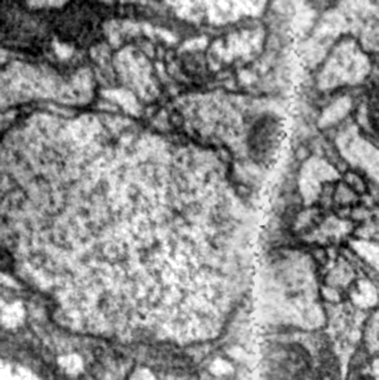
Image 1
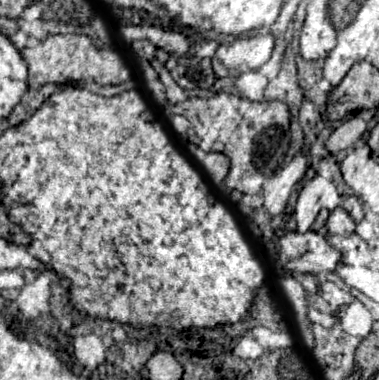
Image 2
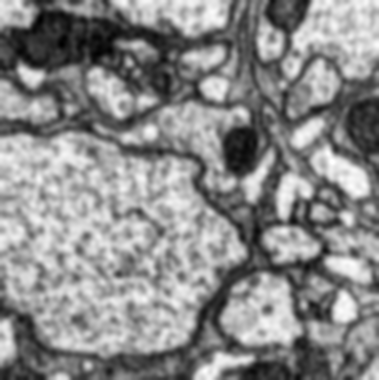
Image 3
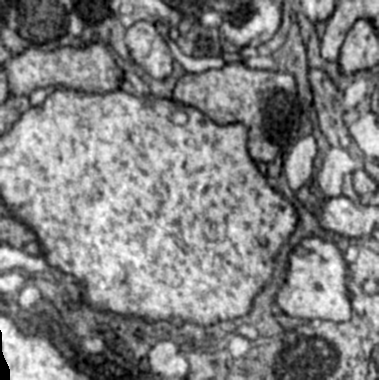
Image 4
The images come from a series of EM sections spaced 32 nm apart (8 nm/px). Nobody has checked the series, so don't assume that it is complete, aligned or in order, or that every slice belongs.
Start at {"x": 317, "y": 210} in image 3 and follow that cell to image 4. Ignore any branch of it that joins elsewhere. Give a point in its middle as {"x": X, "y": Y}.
{"x": 363, "y": 183}

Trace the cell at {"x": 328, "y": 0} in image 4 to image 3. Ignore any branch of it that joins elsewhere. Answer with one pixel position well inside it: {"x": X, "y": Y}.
{"x": 272, "y": 42}

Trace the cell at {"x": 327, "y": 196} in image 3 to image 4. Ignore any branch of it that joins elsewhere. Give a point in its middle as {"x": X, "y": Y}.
{"x": 374, "y": 171}

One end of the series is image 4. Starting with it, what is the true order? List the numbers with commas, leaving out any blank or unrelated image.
4, 1, 2, 3

